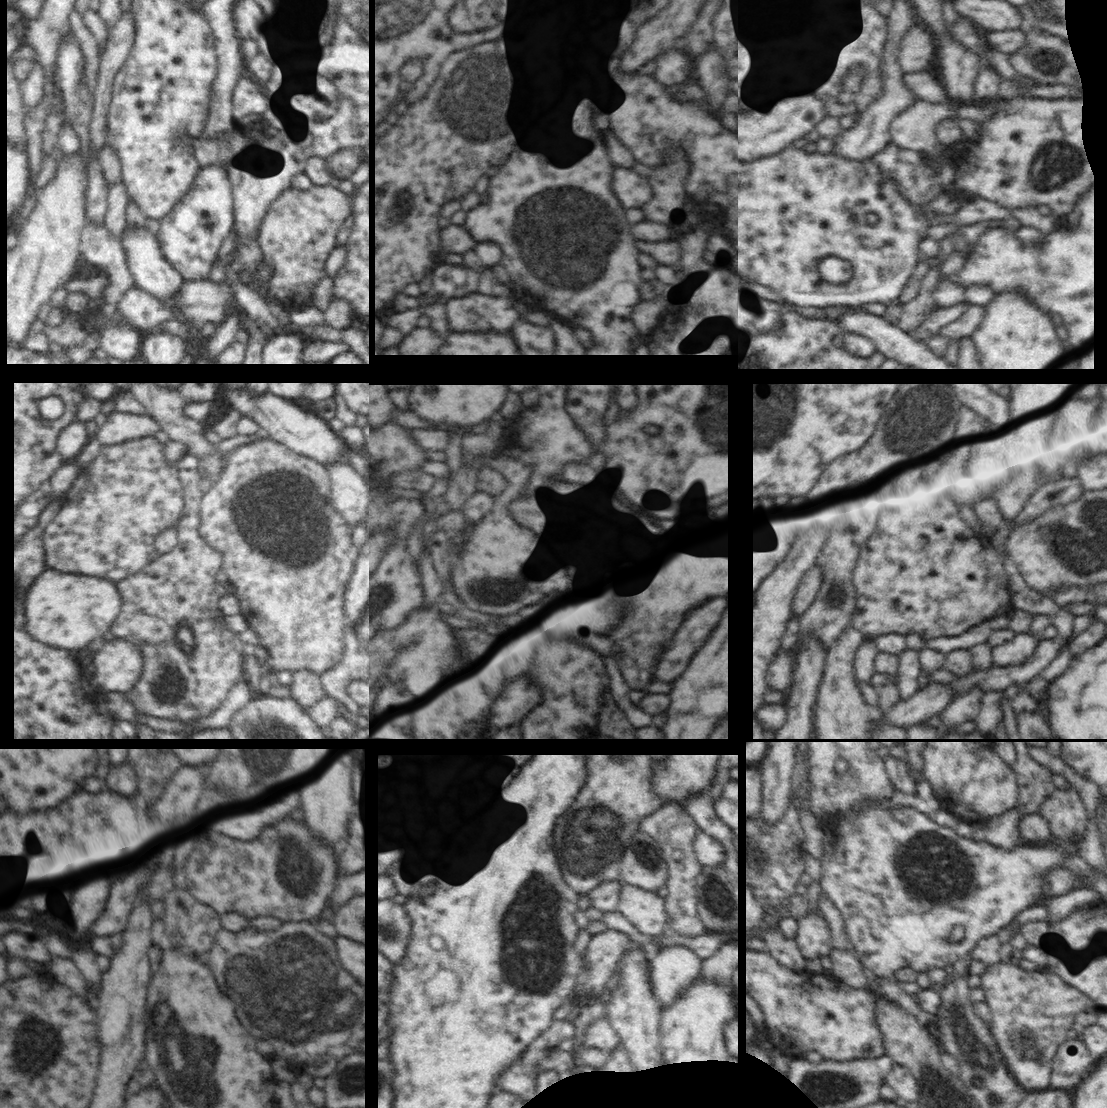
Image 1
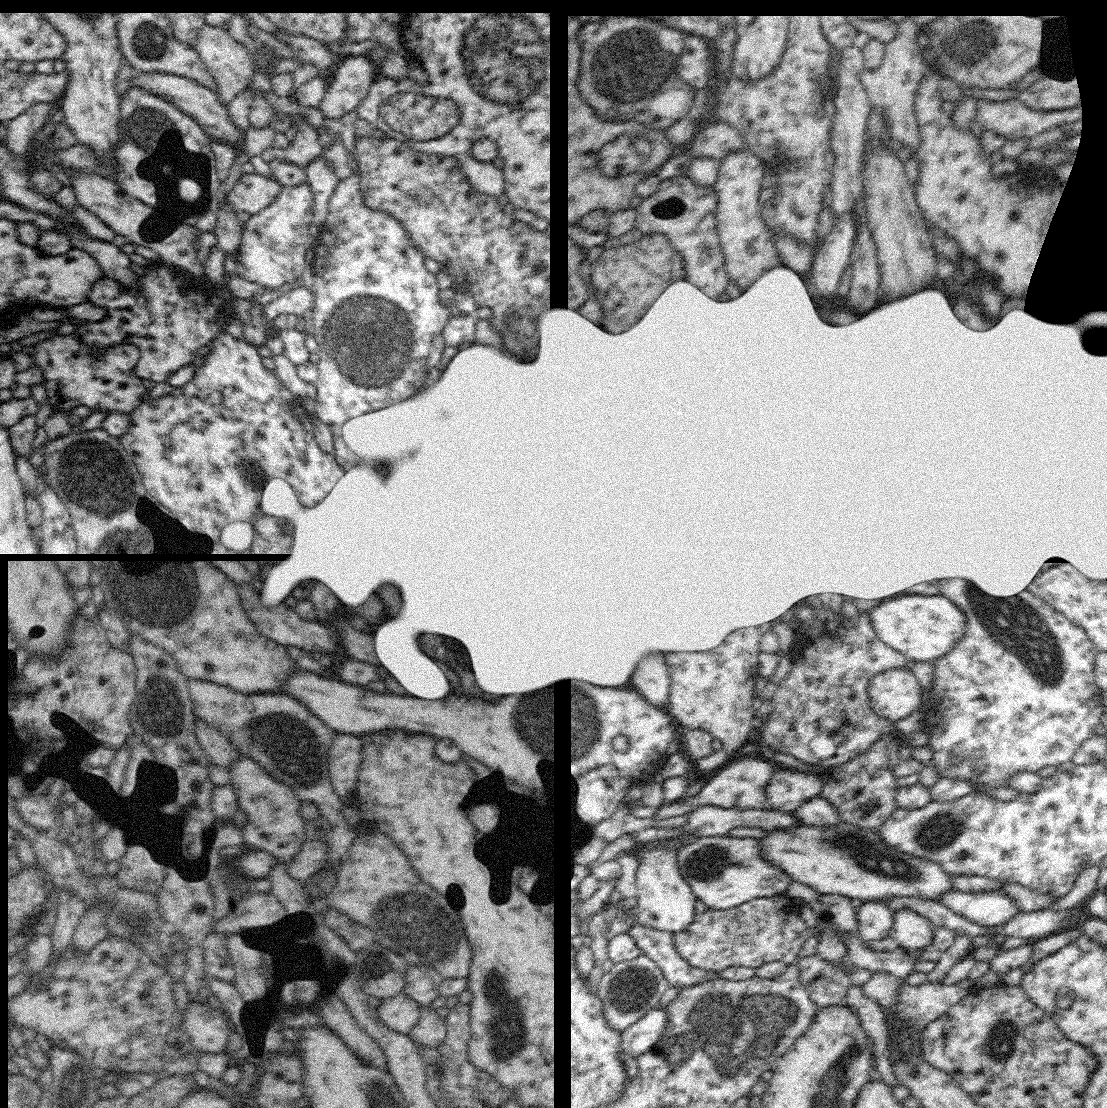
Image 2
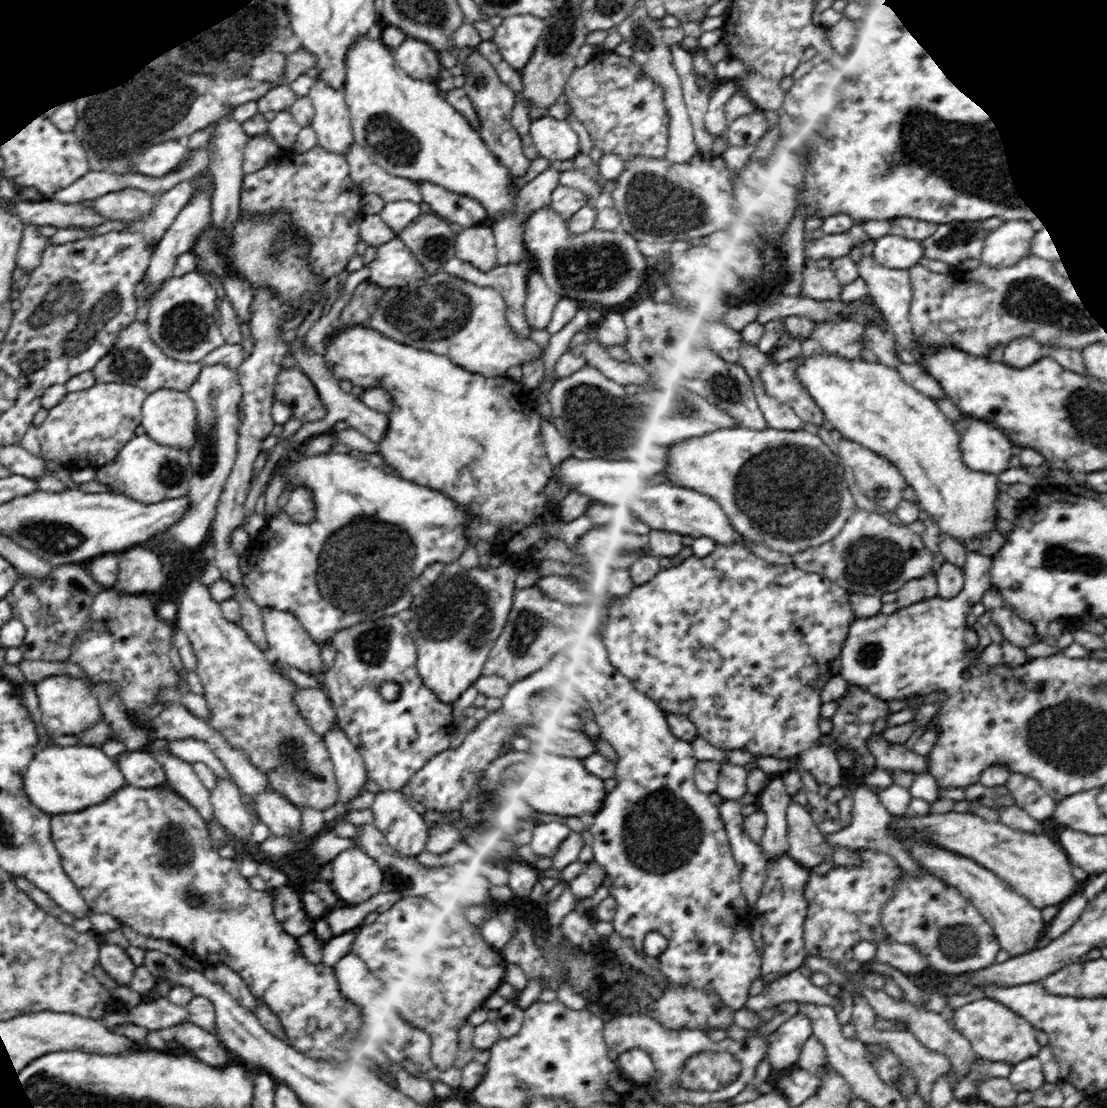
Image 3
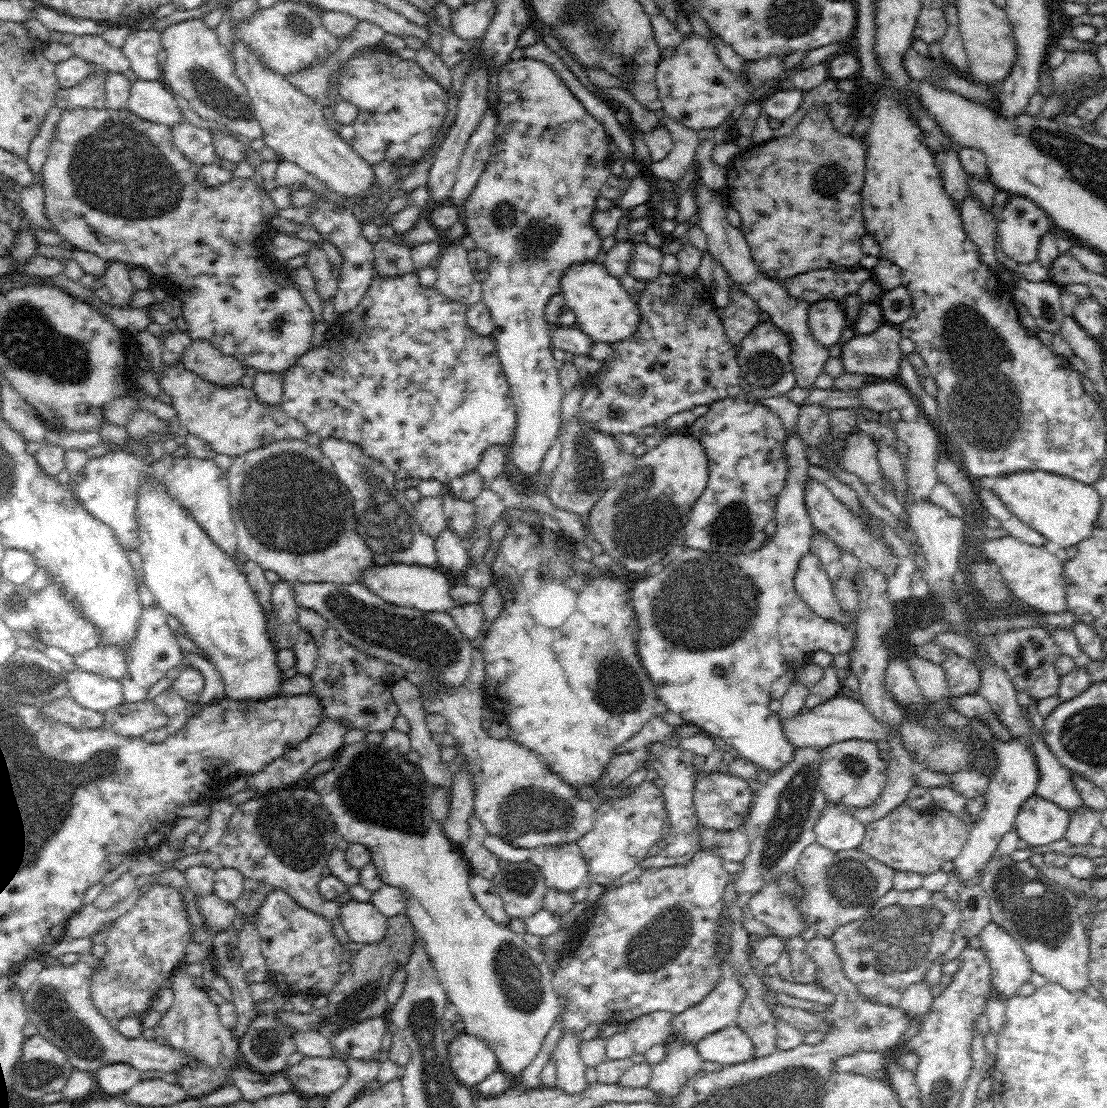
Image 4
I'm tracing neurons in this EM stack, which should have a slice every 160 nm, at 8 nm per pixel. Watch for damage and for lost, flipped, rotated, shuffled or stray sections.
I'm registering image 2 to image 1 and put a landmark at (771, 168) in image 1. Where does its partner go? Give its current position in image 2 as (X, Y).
(169, 263)

